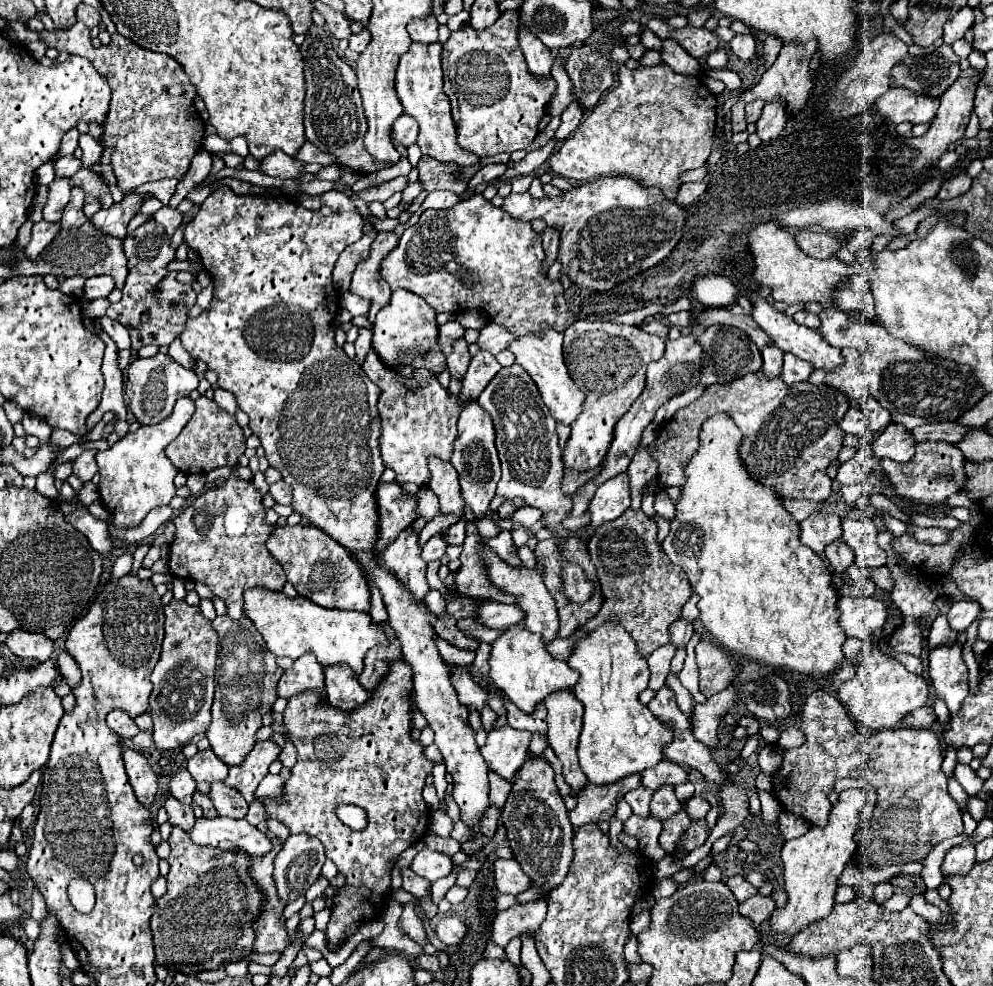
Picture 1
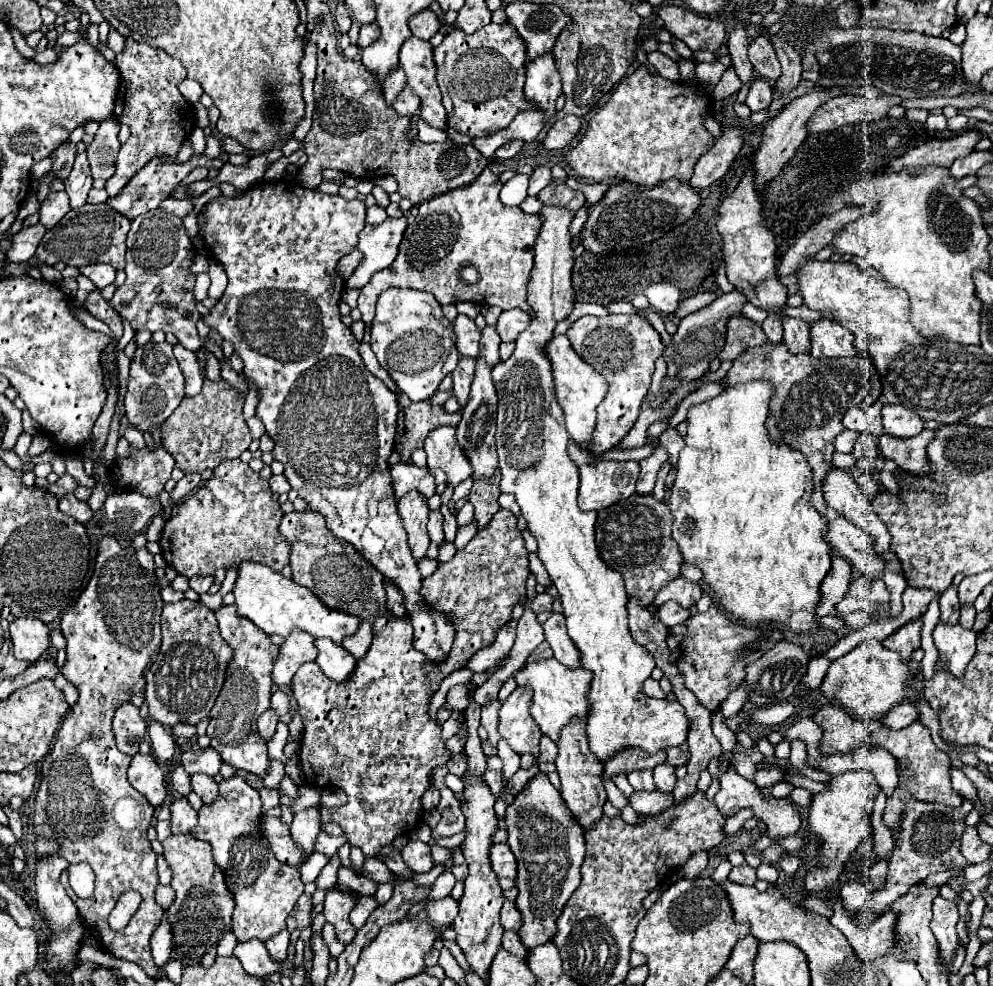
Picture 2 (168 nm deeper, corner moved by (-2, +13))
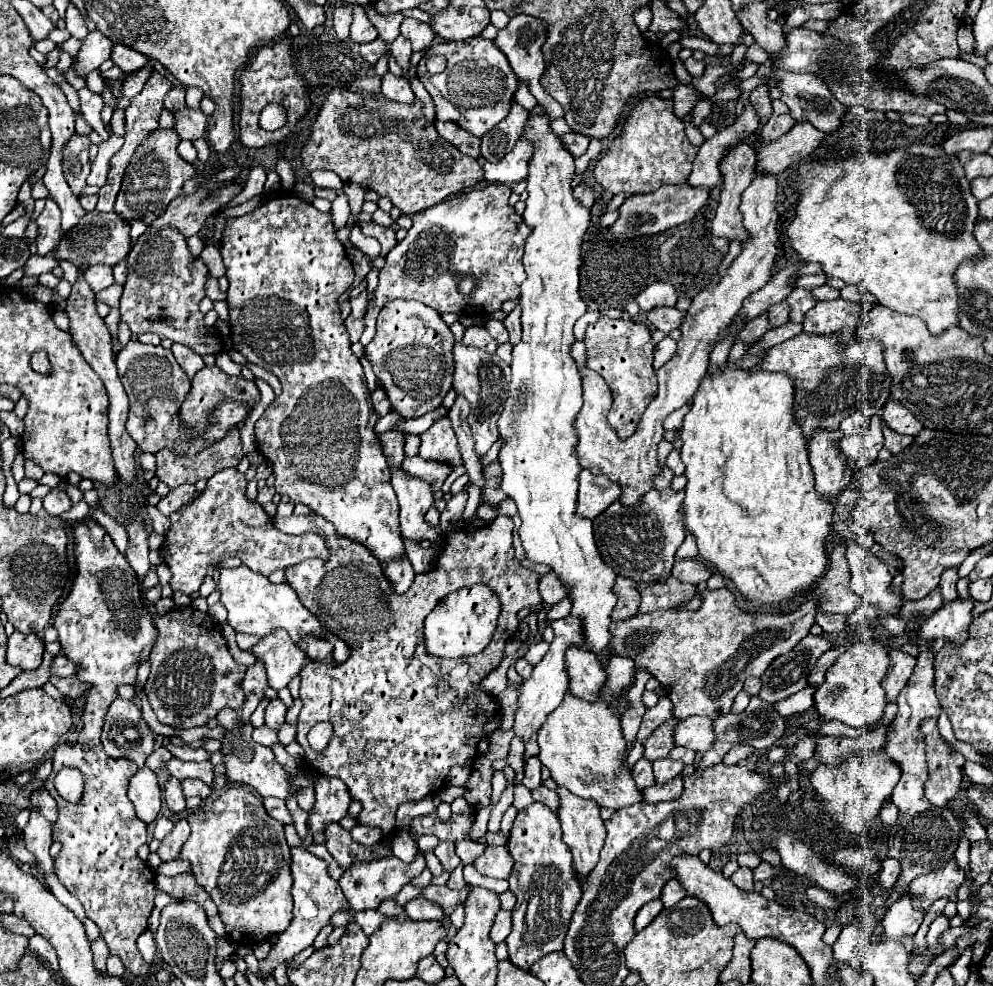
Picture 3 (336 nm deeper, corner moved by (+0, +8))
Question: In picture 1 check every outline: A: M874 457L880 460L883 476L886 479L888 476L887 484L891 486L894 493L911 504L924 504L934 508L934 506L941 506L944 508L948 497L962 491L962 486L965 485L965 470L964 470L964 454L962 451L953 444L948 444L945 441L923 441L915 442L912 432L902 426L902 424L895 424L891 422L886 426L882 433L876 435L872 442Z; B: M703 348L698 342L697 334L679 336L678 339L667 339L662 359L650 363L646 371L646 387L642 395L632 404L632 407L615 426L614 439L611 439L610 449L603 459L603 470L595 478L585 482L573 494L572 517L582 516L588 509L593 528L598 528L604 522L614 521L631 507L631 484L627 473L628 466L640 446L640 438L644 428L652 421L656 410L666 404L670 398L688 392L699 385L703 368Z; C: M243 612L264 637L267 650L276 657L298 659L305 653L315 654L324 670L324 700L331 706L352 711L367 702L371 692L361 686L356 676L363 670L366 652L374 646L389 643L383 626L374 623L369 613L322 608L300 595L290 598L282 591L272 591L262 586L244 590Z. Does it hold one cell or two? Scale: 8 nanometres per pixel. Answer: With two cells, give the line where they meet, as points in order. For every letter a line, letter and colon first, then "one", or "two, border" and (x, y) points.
A: two, border (917, 442), (914, 445), (913, 456), (905, 462), (896, 462), (887, 457), (880, 460)
B: two, border (626, 473), (618, 473), (603, 481), (593, 492), (587, 508)
C: two, border (323, 667), (344, 663), (356, 675)

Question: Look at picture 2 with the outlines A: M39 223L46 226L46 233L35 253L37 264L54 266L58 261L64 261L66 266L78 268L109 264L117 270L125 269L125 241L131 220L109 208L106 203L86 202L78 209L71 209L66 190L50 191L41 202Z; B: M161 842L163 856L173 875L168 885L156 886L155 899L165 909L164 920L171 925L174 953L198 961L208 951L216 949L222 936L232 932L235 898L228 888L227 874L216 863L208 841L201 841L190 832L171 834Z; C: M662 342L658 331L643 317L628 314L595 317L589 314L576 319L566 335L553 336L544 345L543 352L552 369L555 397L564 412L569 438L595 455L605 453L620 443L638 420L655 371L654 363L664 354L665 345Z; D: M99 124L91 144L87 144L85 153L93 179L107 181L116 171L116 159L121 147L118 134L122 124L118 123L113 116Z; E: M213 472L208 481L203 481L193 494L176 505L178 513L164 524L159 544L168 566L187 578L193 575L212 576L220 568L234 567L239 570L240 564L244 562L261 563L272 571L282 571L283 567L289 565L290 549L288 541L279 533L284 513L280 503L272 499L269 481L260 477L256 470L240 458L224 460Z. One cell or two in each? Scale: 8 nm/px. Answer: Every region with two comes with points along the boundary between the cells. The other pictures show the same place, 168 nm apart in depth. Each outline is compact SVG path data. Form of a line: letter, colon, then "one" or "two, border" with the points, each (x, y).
A: two, border (71, 210), (56, 224), (46, 230)
B: two, border (169, 884), (174, 895), (167, 910)
C: two, border (566, 334), (571, 348), (599, 372), (607, 384), (607, 390), (596, 406), (589, 449)
D: one
E: one

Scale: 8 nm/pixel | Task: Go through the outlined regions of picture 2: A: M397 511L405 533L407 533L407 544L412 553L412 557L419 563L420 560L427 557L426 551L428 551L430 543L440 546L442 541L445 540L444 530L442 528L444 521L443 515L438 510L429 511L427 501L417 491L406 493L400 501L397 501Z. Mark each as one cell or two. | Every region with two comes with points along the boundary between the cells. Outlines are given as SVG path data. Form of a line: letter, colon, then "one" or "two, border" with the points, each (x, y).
A: two, border (431, 511), (428, 514), (426, 524), (428, 538), (431, 542)

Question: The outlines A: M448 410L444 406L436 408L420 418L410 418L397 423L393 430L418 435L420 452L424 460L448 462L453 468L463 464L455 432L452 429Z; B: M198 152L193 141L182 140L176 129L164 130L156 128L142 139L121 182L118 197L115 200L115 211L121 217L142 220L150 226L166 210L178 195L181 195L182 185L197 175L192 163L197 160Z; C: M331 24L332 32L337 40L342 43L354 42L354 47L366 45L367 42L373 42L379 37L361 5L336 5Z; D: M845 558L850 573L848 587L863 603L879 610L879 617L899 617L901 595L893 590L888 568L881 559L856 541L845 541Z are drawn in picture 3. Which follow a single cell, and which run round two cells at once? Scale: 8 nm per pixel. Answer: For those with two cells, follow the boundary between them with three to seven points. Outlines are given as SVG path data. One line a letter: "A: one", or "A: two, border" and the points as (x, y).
A: two, border (446, 416), (442, 415), (436, 419), (419, 436)
B: two, border (181, 139), (175, 150), (183, 159), (191, 163)
C: two, border (353, 5), (351, 7), (352, 20), (348, 30), (348, 41)
D: one

